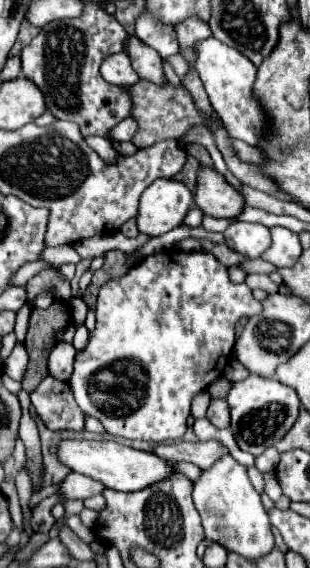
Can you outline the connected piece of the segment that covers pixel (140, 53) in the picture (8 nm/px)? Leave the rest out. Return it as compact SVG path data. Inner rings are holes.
M131 36L125 52L129 54L139 78L155 84L167 84L167 78L163 72L163 58L153 48L143 46L135 36Z

